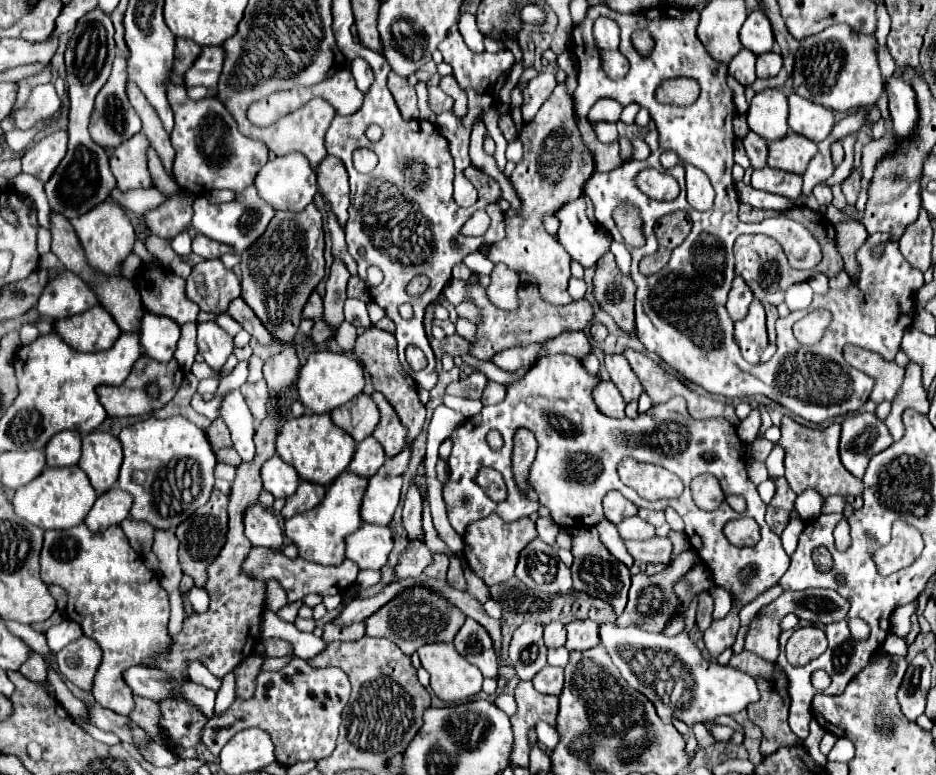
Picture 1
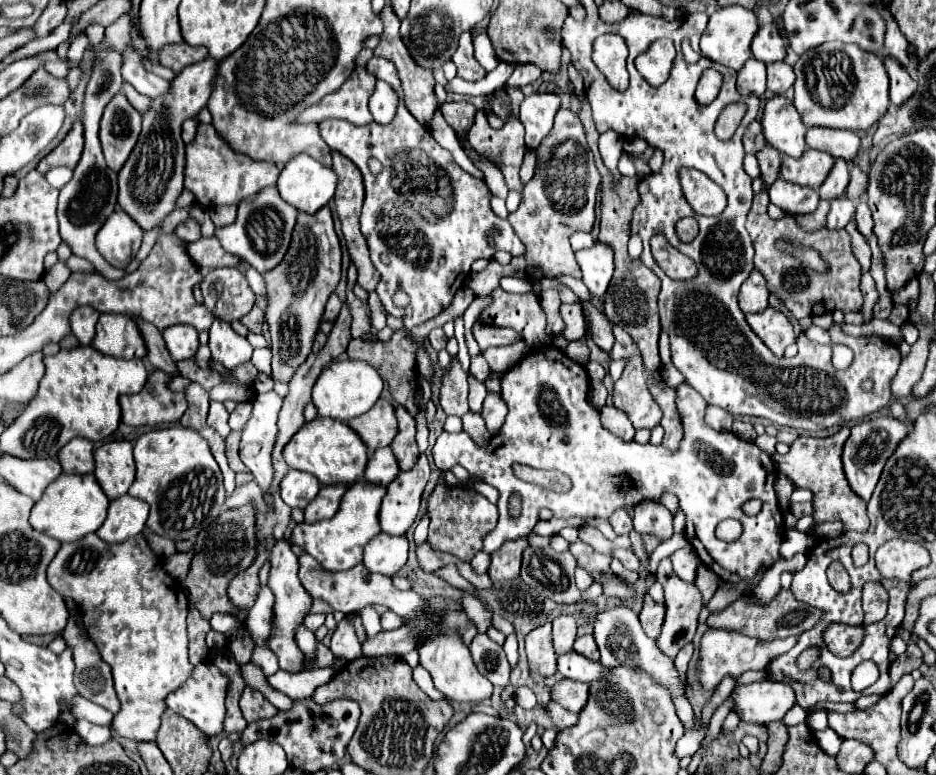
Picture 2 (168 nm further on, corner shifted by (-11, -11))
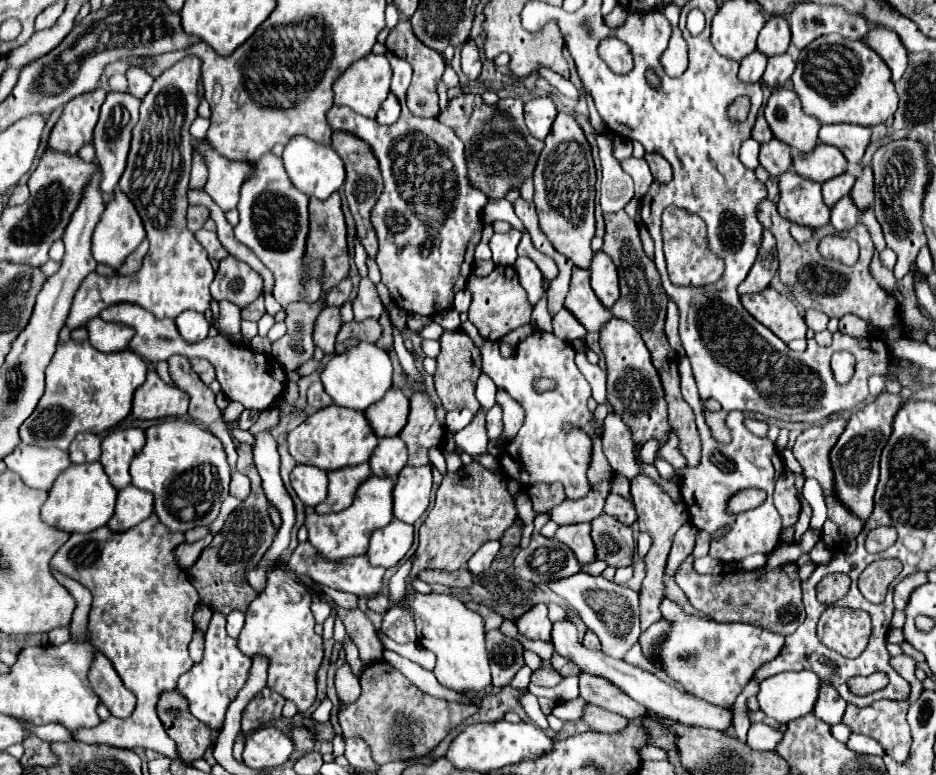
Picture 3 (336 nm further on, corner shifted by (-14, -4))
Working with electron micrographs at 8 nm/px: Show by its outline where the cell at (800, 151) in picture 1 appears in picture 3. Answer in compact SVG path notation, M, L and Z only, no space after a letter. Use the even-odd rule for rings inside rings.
M818 144L810 154L794 154L792 164L800 176L820 184L846 172L844 154L828 144Z

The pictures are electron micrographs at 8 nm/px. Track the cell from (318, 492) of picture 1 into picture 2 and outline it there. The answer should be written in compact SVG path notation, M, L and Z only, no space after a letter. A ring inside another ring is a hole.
M327 485L321 487L317 497L309 503L309 507L305 507L305 521L307 523L315 523L321 519L329 519L337 513L339 503L343 493L347 491L345 485Z

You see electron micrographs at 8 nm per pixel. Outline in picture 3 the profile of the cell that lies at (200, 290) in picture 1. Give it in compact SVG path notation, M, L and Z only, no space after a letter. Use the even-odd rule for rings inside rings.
M226 256L210 284L214 300L228 300L240 308L252 304L262 294L262 276L246 262Z

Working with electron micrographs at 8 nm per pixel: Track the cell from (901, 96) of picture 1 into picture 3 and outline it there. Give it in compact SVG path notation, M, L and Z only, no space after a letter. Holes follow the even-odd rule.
M872 26L872 30L868 30L868 36L864 36L862 40L886 62L892 72L892 80L900 80L908 66L908 52L900 42L900 36L884 26Z

